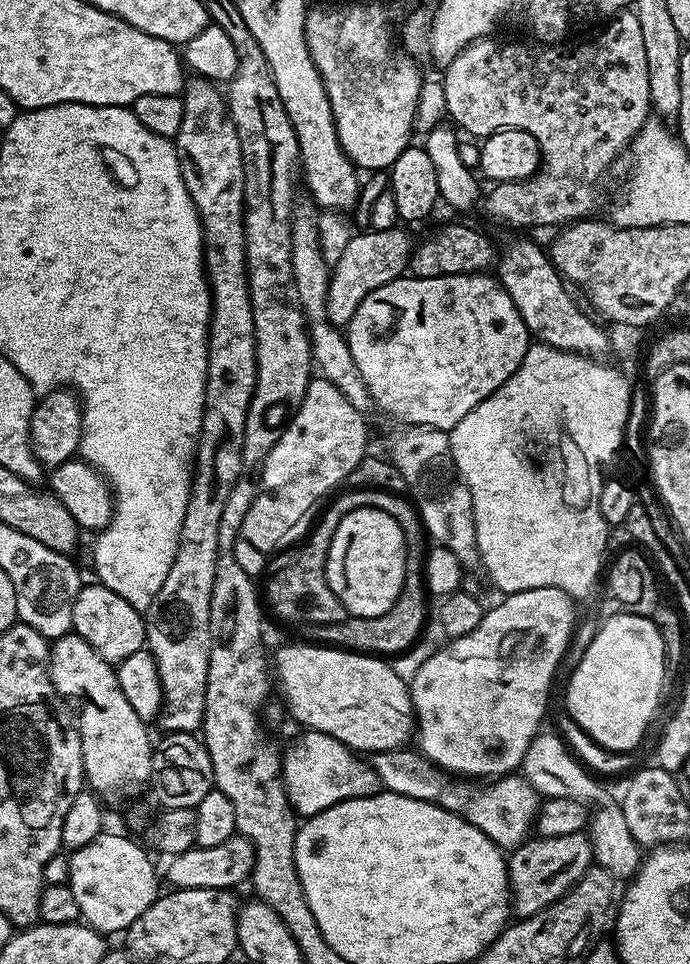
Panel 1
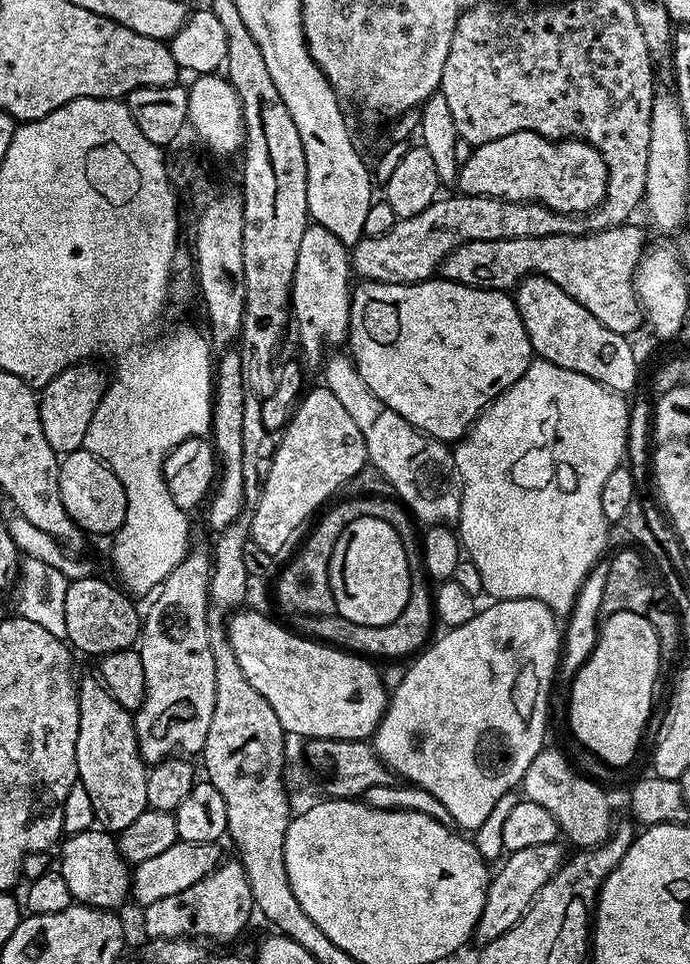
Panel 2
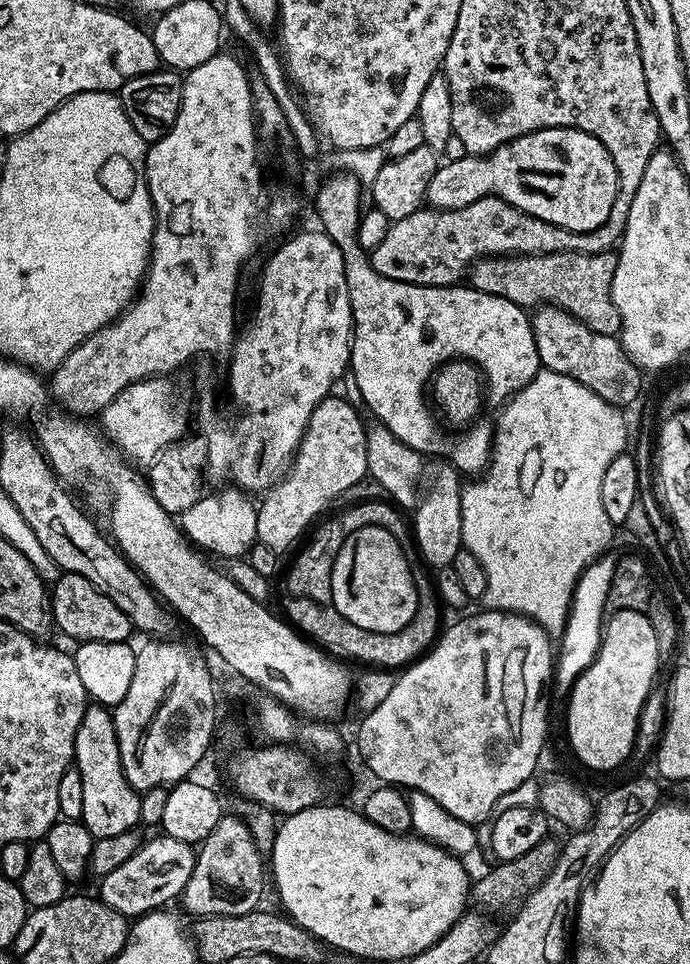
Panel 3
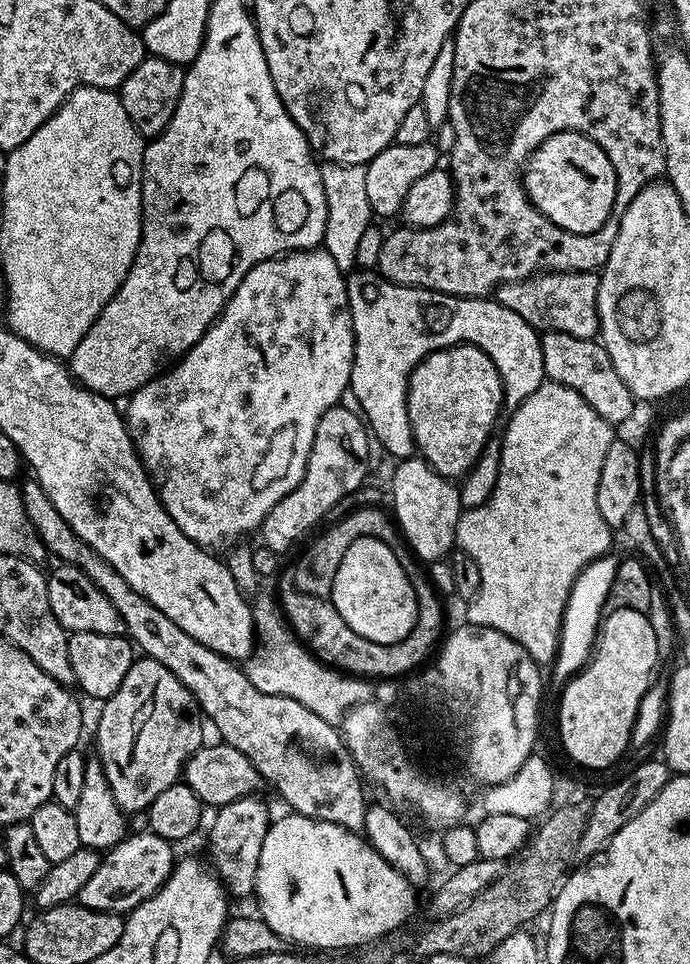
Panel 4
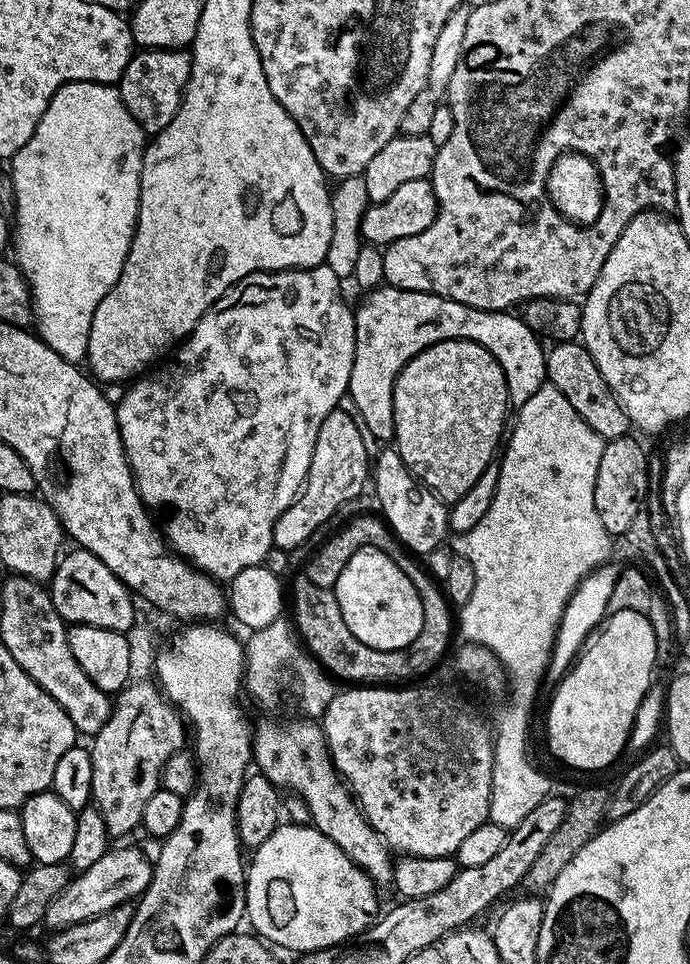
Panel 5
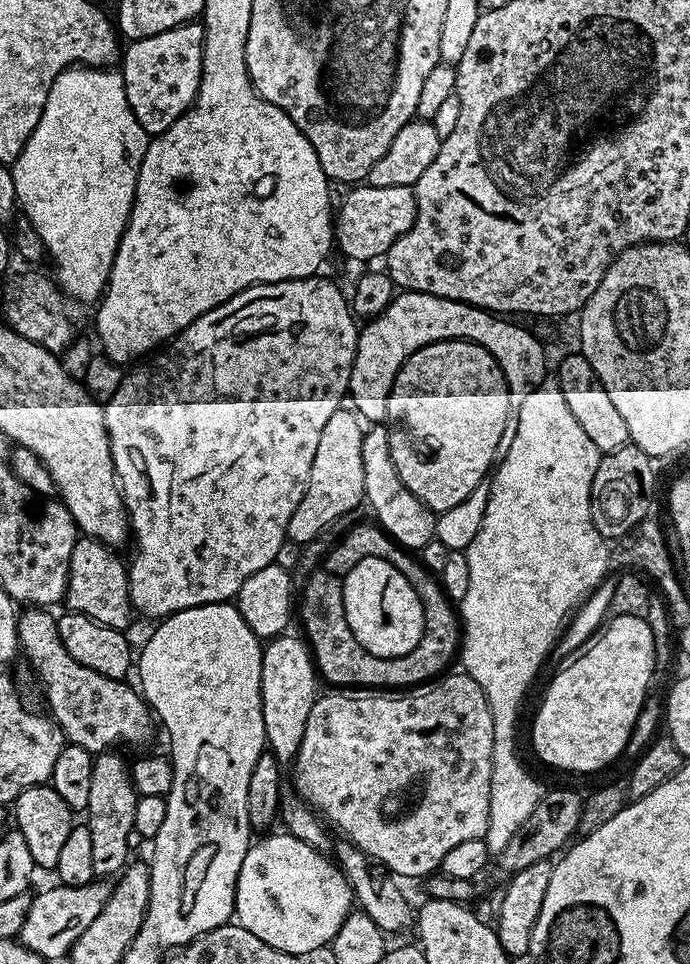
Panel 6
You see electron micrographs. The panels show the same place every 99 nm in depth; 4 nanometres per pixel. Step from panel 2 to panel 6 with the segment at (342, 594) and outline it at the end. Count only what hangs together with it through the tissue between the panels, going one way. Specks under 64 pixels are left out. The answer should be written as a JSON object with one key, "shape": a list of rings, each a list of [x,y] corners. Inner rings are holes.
{"shape":[[[362,558],[342,577],[344,613],[354,638],[370,654],[394,659],[406,655],[424,633],[424,604],[408,579],[382,558]]]}

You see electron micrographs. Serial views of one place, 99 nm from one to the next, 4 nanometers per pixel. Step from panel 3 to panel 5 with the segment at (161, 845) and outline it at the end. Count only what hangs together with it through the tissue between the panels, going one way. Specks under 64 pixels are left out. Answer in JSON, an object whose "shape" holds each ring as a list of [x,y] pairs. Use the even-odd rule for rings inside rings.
{"shape":[[[109,847],[108,852],[102,854],[102,858],[98,858],[98,862],[94,862],[94,866],[90,866],[85,872],[73,875],[71,879],[69,879],[68,885],[62,890],[62,894],[58,894],[58,898],[54,898],[54,902],[50,902],[50,906],[46,910],[42,921],[43,927],[48,927],[48,930],[69,928],[78,922],[86,922],[91,916],[101,916],[102,913],[110,912],[113,908],[117,908],[119,904],[126,904],[143,896],[152,881],[154,864],[149,857],[147,860],[147,858],[139,852],[139,850],[141,850],[139,847],[127,847],[128,848]]]}

